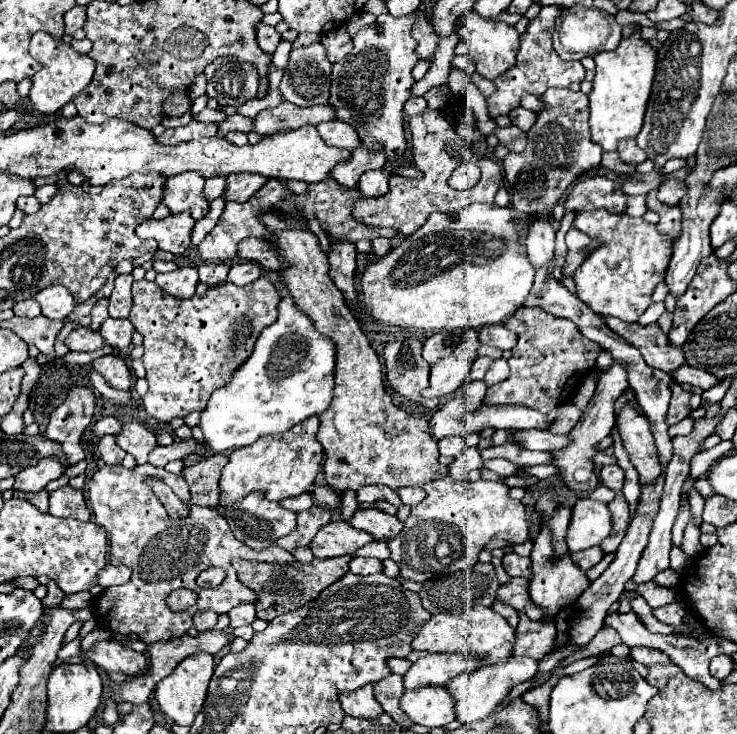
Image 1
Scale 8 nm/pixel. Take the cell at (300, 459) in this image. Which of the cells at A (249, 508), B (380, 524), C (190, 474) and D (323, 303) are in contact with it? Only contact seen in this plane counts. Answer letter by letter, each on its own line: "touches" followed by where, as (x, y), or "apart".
A: touches (249, 493)
B: apart
C: touches (220, 478)
D: touches (318, 440)

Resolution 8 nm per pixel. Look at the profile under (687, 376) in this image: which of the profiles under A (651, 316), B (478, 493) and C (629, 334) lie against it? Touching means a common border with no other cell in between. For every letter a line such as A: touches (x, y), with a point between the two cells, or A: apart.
A: apart
B: apart
C: touches (677, 369)

